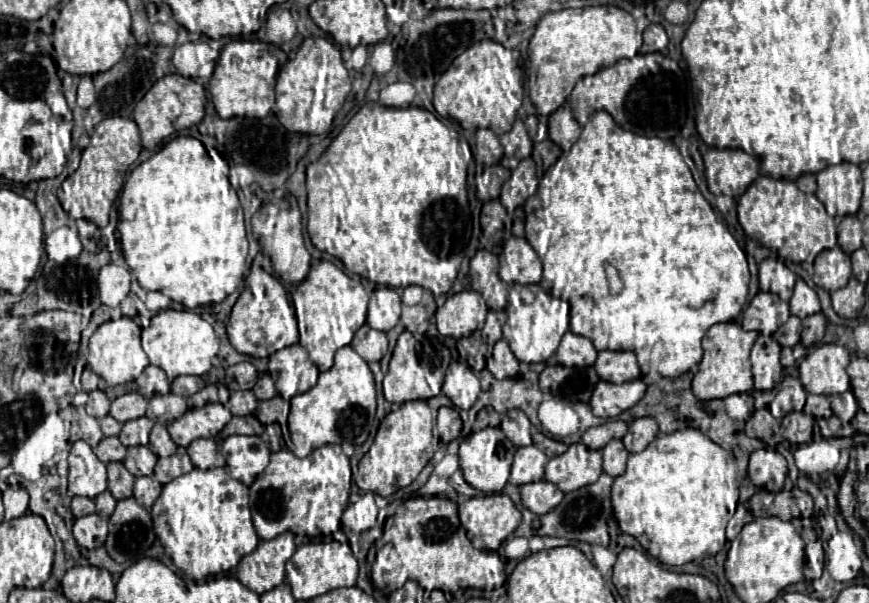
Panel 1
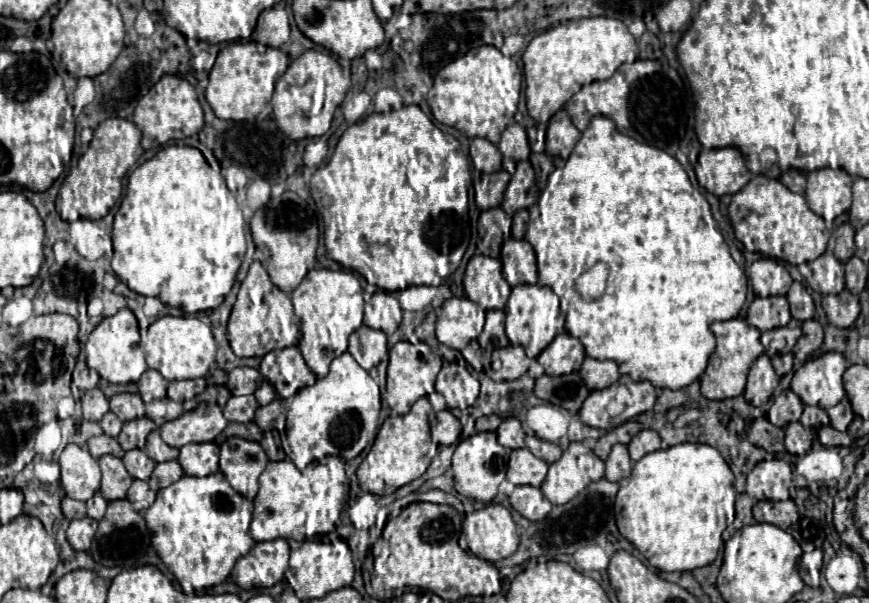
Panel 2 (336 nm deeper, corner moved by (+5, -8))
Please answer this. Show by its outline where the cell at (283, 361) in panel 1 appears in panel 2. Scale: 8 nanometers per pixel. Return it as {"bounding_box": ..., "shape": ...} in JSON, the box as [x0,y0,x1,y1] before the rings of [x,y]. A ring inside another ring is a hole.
{"bounding_box":[260,347,316,399],"shape":[[[286,347],[280,351],[270,351],[262,357],[260,373],[274,385],[282,399],[292,397],[298,389],[314,385],[316,375],[304,363],[298,347]]]}

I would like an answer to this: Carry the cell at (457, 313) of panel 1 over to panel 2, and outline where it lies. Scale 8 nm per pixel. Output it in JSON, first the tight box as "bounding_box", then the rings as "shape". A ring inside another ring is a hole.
{"bounding_box":[435,297,486,349],"shape":[[[452,297],[444,301],[438,311],[435,334],[440,343],[452,349],[464,349],[483,330],[486,311],[466,297]]]}

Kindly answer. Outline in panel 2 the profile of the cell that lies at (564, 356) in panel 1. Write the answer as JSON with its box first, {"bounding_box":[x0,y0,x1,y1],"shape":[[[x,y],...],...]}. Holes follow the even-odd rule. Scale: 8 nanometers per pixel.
{"bounding_box":[536,333,586,375],"shape":[[[560,333],[552,341],[552,345],[548,345],[548,349],[544,349],[540,357],[536,357],[536,361],[544,367],[546,375],[566,375],[578,371],[584,357],[586,353],[582,343],[570,333]]]}

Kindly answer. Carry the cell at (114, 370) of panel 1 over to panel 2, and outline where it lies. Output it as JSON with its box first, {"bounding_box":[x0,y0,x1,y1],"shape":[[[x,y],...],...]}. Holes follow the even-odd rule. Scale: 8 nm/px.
{"bounding_box":[84,309,148,383],"shape":[[[120,309],[116,315],[104,317],[98,323],[98,327],[90,333],[84,351],[88,367],[96,369],[100,377],[104,377],[110,383],[136,383],[140,375],[148,369],[144,351],[140,349],[138,321],[130,309]]]}

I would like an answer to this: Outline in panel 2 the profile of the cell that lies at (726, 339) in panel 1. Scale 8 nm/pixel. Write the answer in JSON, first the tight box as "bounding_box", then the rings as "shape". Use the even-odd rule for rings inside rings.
{"bounding_box":[700,319,764,399],"shape":[[[744,319],[716,321],[712,325],[712,331],[716,335],[716,351],[712,353],[712,357],[708,361],[704,375],[700,377],[702,395],[708,399],[738,397],[746,387],[746,375],[748,375],[750,365],[764,353],[764,347],[760,343],[760,331],[752,325],[748,325]]]}

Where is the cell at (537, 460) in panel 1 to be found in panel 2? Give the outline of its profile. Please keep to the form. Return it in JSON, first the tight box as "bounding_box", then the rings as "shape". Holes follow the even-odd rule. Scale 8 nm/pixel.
{"bounding_box":[506,447,548,487],"shape":[[[522,447],[522,449],[514,449],[510,453],[506,479],[512,485],[540,487],[544,477],[546,477],[546,471],[548,471],[548,463],[534,457],[526,447]]]}

